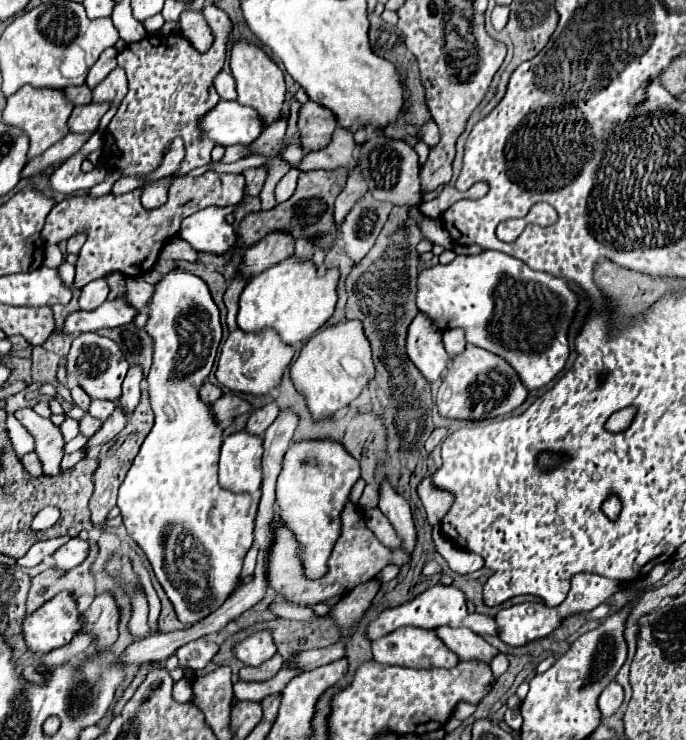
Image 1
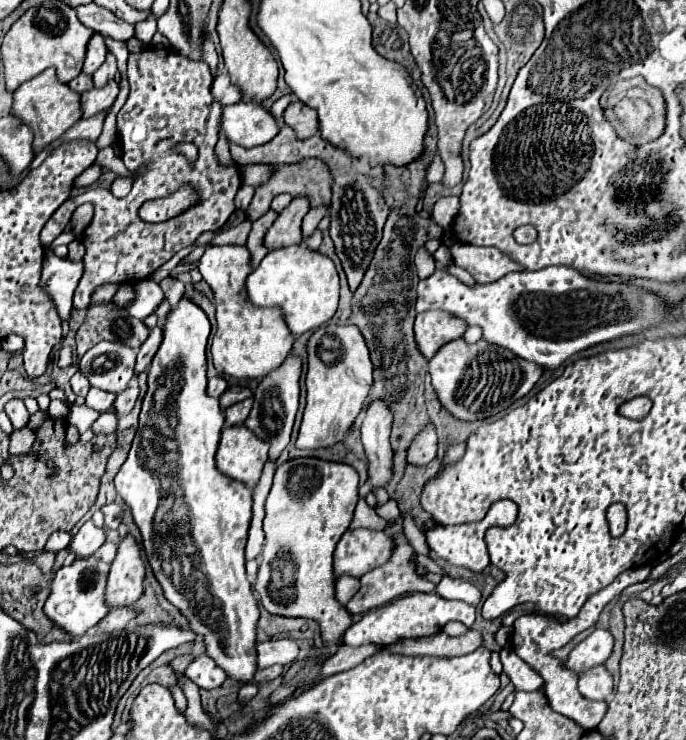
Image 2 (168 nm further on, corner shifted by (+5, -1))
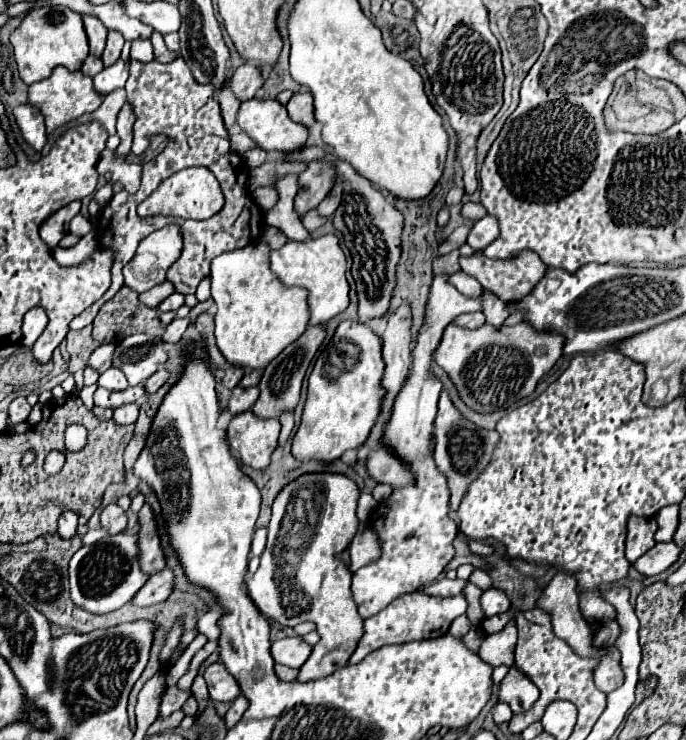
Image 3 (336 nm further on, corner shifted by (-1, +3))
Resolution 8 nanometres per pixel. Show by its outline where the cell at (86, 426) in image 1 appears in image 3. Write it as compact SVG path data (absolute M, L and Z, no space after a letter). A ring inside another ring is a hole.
M127 404L127 406L121 406L119 410L113 412L113 422L117 422L119 426L123 426L123 424L135 424L137 414L139 414L139 408L135 404Z

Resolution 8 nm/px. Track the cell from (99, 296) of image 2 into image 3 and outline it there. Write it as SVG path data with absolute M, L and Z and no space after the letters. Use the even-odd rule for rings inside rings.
M165 226L141 240L137 254L123 268L125 286L137 294L165 282L165 272L181 250L179 226Z

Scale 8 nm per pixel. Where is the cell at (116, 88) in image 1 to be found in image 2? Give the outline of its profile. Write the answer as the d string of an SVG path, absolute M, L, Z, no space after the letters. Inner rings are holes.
M107 52L107 58L105 58L105 64L99 66L99 70L93 74L93 82L95 86L105 86L105 82L113 80L117 74L117 62L115 62L115 56L111 52Z

